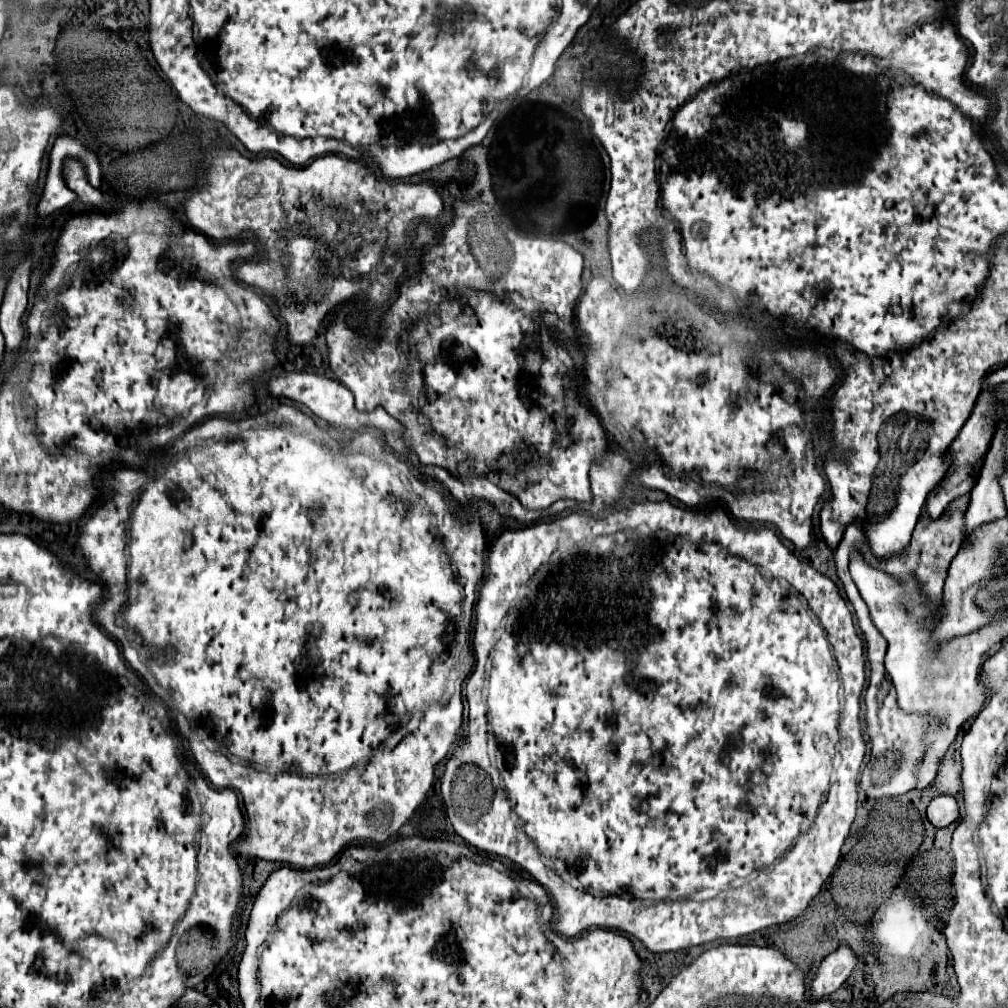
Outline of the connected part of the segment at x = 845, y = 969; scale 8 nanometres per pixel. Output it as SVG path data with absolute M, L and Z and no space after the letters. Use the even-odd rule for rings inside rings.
M839 945L831 955L823 959L815 979L811 981L809 999L821 999L837 991L847 981L847 977L853 973L855 965L857 965L857 957L851 951L851 947Z

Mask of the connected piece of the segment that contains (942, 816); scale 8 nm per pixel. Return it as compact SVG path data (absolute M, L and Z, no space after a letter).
M937 795L927 807L927 819L933 827L943 829L959 819L959 805L951 795Z

